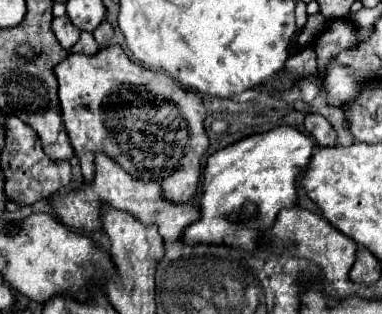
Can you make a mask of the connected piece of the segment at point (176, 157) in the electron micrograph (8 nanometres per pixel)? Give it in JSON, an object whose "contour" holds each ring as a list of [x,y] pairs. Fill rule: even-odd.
{"contour":[[[119,45],[101,47],[97,55],[69,53],[69,57],[55,65],[55,75],[59,81],[59,101],[65,129],[75,155],[79,157],[85,183],[95,179],[95,153],[103,153],[119,167],[123,167],[131,177],[159,183],[163,197],[169,203],[189,203],[195,197],[201,165],[205,163],[205,153],[209,147],[209,139],[203,127],[205,109],[199,95],[183,91],[179,83],[161,71],[149,71],[133,63]]]}

